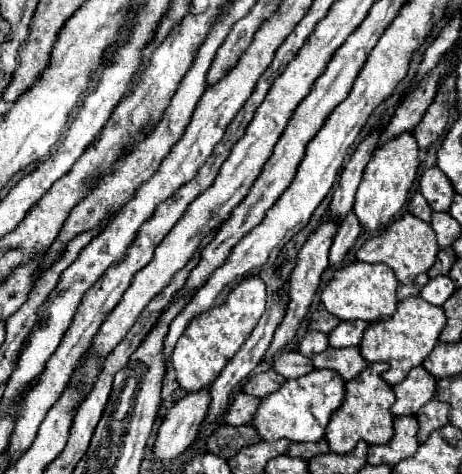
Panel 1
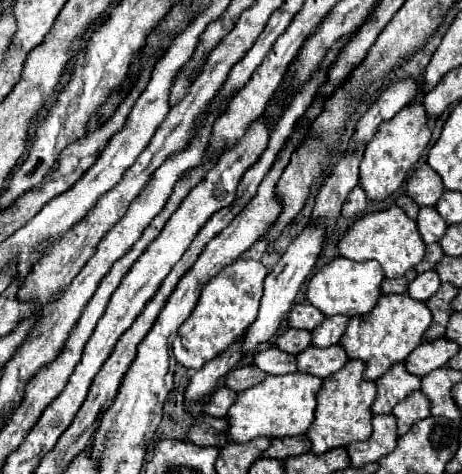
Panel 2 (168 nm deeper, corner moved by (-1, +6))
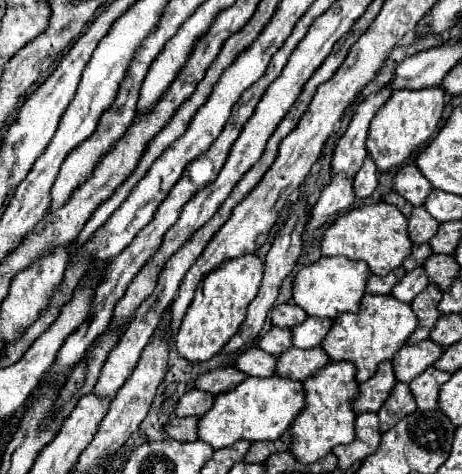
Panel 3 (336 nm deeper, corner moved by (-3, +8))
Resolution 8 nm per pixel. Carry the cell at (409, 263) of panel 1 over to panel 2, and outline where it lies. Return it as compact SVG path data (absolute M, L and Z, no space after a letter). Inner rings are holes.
M391 206L387 210L379 212L369 212L359 216L347 232L339 238L337 242L339 254L343 258L363 262L363 260L377 260L385 272L385 278L401 278L407 270L415 268L419 260L423 260L425 254L425 244L419 238L419 230L407 214L399 206Z

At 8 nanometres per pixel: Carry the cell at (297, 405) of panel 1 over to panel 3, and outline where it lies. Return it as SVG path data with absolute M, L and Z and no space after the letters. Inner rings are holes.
M281 376L273 378L247 378L229 392L215 398L213 408L199 420L199 438L211 444L215 450L227 448L237 440L277 440L289 432L291 422L305 408L303 382L287 380Z

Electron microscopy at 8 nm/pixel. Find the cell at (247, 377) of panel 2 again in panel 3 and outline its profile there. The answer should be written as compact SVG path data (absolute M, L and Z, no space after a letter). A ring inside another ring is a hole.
M227 366L227 368L217 368L217 370L203 374L197 380L195 388L211 392L211 394L221 394L221 392L229 392L233 386L241 384L245 378L249 376L243 376L243 372L237 370L235 366Z

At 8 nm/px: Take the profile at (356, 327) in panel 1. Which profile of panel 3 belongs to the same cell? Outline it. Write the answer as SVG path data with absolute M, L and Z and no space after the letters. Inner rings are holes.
M307 318L303 324L293 328L293 346L297 348L315 348L323 342L323 336L331 330L331 318Z

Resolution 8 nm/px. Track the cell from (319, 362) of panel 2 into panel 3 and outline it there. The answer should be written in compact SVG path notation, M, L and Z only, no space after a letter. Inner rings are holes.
M321 346L311 348L311 350L289 348L285 354L277 358L277 376L303 382L329 362L331 360L327 358L327 352L323 352Z

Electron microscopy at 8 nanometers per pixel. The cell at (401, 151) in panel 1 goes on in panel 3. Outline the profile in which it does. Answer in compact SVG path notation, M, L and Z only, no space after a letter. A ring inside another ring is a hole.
M439 86L425 90L399 90L385 102L385 106L371 120L369 136L365 142L367 152L377 164L377 170L381 174L401 166L413 152L419 152L431 140L441 120L443 106L445 106L445 92Z

